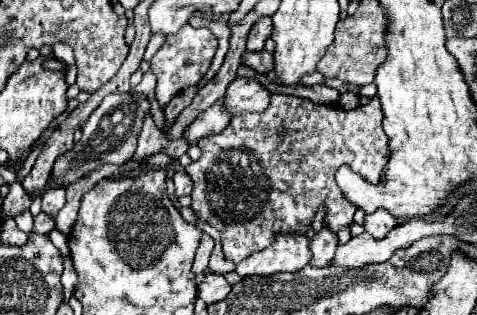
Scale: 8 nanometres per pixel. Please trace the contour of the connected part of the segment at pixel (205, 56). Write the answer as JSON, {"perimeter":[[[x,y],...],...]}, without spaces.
{"perimeter":[[[184,25],[178,33],[172,33],[166,37],[166,43],[154,53],[150,61],[150,69],[154,71],[158,85],[156,85],[156,101],[162,109],[170,103],[170,99],[184,91],[190,85],[196,85],[202,81],[206,71],[210,69],[210,63],[214,59],[214,53],[218,49],[218,39],[210,29],[194,29],[190,25]]]}

